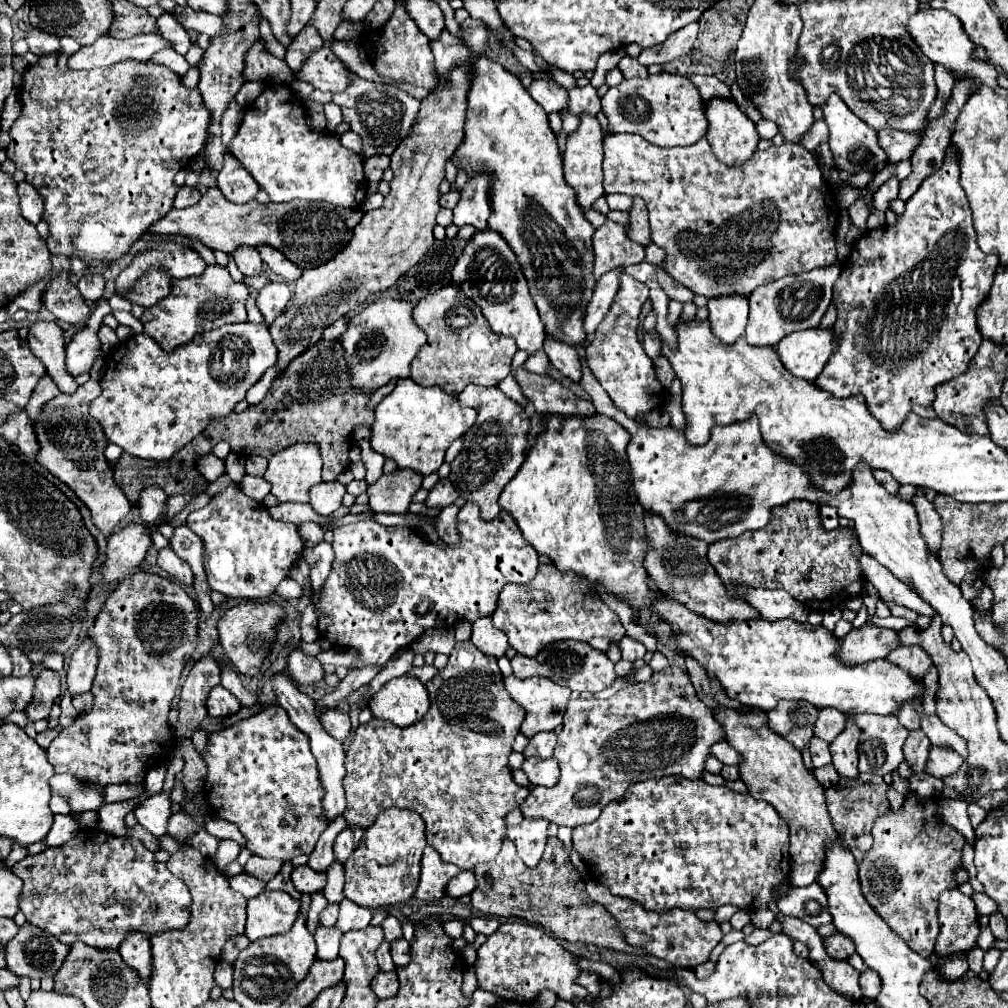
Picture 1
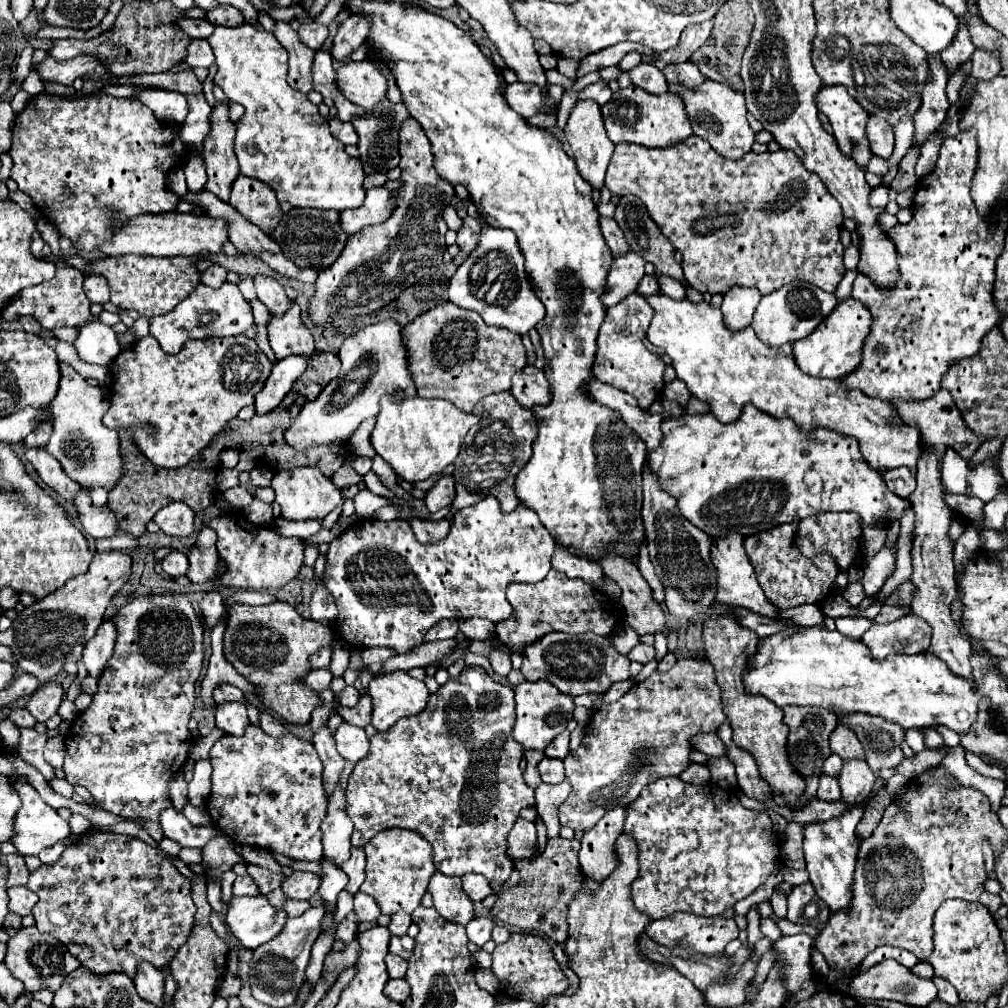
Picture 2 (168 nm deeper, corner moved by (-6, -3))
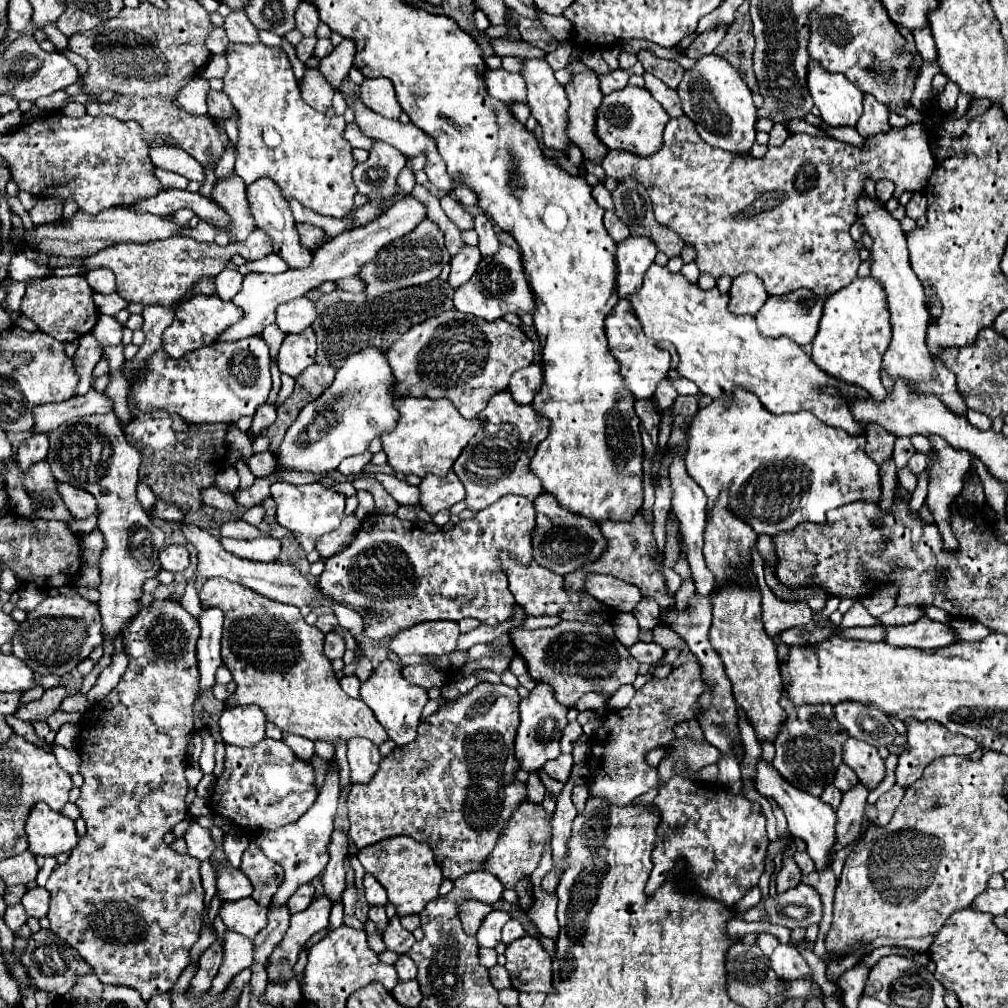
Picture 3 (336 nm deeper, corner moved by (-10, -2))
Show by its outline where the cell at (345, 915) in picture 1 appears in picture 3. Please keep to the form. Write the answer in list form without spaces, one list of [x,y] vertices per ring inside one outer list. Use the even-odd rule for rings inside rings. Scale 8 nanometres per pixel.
[[[367,874],[365,876],[365,882],[363,882],[363,890],[365,890],[365,898],[369,902],[369,906],[387,906],[387,894],[385,894],[385,888],[371,876]]]

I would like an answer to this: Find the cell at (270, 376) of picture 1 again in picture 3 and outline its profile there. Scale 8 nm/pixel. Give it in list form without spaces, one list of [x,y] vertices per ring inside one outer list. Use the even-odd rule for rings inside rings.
[[[265,402],[265,406],[259,406],[259,410],[253,416],[253,426],[249,430],[249,438],[253,440],[263,428],[271,426],[275,422],[275,418],[277,418],[277,406],[275,406],[275,402]]]

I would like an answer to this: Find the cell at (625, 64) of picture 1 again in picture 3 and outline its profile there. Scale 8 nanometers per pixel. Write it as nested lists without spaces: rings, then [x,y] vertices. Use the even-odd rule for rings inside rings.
[[[643,74],[645,78],[645,88],[653,94],[653,98],[657,102],[663,104],[663,108],[669,112],[669,116],[681,116],[683,110],[681,110],[681,102],[679,102],[679,96],[673,88],[669,88],[665,82],[661,82],[659,78],[655,78],[653,74]]]

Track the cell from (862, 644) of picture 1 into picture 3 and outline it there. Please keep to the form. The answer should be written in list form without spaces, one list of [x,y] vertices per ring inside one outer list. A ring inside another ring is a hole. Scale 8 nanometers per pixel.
[[[919,618],[917,622],[903,624],[903,626],[887,626],[885,628],[885,642],[891,646],[913,646],[913,648],[923,648],[923,650],[933,650],[933,648],[943,648],[953,644],[953,630],[947,624],[929,620],[929,618]]]

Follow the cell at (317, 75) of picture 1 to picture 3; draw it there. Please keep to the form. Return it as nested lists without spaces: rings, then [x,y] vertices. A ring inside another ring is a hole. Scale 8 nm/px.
[[[365,78],[359,86],[361,102],[385,118],[399,118],[401,106],[395,98],[395,88],[387,78]]]

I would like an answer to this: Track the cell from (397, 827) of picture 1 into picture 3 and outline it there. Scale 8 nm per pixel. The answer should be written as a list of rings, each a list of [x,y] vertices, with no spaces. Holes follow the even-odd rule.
[[[407,836],[387,838],[359,850],[359,862],[367,870],[367,874],[375,876],[379,884],[387,890],[389,902],[397,908],[399,916],[421,914],[425,904],[437,896],[439,884],[443,882],[441,870],[433,858],[433,850],[427,844]]]

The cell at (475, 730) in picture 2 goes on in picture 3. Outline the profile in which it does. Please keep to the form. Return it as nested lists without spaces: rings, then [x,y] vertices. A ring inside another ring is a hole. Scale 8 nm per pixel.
[[[479,682],[471,692],[447,702],[429,718],[419,722],[417,738],[407,746],[397,746],[389,756],[381,758],[375,778],[367,784],[353,784],[349,806],[349,838],[355,846],[367,848],[391,836],[411,836],[427,842],[435,852],[435,862],[443,870],[443,878],[457,880],[463,874],[483,870],[487,854],[499,842],[499,830],[507,826],[511,810],[519,802],[527,802],[525,782],[515,778],[519,760],[515,758],[515,734],[519,728],[519,694],[505,684]]]

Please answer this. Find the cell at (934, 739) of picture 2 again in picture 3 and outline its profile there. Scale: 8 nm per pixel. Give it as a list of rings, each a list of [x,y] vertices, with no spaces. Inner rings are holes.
[[[907,720],[907,744],[909,744],[909,752],[899,756],[899,764],[897,764],[897,784],[907,788],[909,784],[913,784],[925,770],[925,766],[929,762],[933,762],[939,756],[949,756],[949,754],[959,754],[959,756],[969,756],[971,752],[977,750],[977,742],[973,742],[967,736],[959,736],[959,734],[951,734],[943,724],[935,722],[935,720],[927,720],[927,722],[919,722],[919,720]]]

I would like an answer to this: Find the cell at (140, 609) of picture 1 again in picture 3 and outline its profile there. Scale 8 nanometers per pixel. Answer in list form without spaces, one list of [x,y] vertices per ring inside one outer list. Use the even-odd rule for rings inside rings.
[[[155,600],[147,608],[143,608],[131,624],[123,632],[123,642],[125,642],[125,654],[129,656],[129,666],[125,674],[121,676],[119,684],[95,706],[89,708],[81,716],[79,722],[79,744],[75,746],[79,756],[81,756],[81,768],[79,774],[85,778],[81,786],[81,796],[75,802],[81,810],[81,818],[87,822],[87,834],[79,838],[79,844],[73,848],[69,860],[61,866],[57,866],[47,884],[45,890],[51,894],[51,904],[49,904],[49,924],[51,932],[55,932],[59,938],[63,938],[69,946],[73,946],[83,960],[95,970],[99,980],[103,984],[123,984],[129,988],[135,988],[141,992],[145,1000],[149,1000],[153,994],[169,992],[171,986],[177,982],[179,974],[185,970],[189,964],[189,950],[197,942],[199,932],[201,932],[201,914],[203,914],[203,886],[201,886],[201,876],[199,876],[199,860],[191,856],[181,856],[171,846],[163,842],[163,836],[171,832],[171,828],[187,818],[185,810],[185,794],[189,790],[187,780],[183,776],[185,766],[189,764],[189,754],[187,754],[187,744],[191,738],[191,732],[195,730],[195,712],[193,706],[197,702],[197,690],[199,690],[199,668],[195,662],[195,642],[199,638],[199,624],[193,614],[189,614],[179,602],[175,600]]]

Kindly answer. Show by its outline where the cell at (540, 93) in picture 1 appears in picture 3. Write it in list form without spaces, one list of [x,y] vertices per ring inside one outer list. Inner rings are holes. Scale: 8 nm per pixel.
[[[499,68],[499,70],[487,70],[485,72],[485,84],[487,84],[487,92],[493,98],[503,100],[505,104],[527,102],[523,98],[523,78],[519,74],[507,72],[503,68]]]

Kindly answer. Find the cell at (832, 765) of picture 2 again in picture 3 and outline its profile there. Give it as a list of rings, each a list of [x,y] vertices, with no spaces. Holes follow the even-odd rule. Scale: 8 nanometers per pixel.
[[[841,764],[841,766],[837,768],[837,772],[835,772],[833,784],[835,784],[841,792],[847,792],[855,782],[857,782],[857,774],[855,774],[847,764]]]

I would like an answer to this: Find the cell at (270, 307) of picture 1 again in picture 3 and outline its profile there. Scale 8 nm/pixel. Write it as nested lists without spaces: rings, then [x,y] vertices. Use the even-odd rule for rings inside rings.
[[[307,328],[305,334],[287,334],[277,354],[279,370],[297,378],[309,364],[315,362],[315,340],[317,336],[313,328]]]

